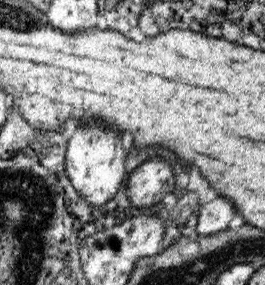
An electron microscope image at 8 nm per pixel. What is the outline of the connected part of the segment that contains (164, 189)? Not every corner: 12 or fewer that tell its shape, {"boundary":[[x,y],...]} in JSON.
{"boundary":[[152,157],[128,174],[132,206],[154,205],[174,191],[174,171]]}

